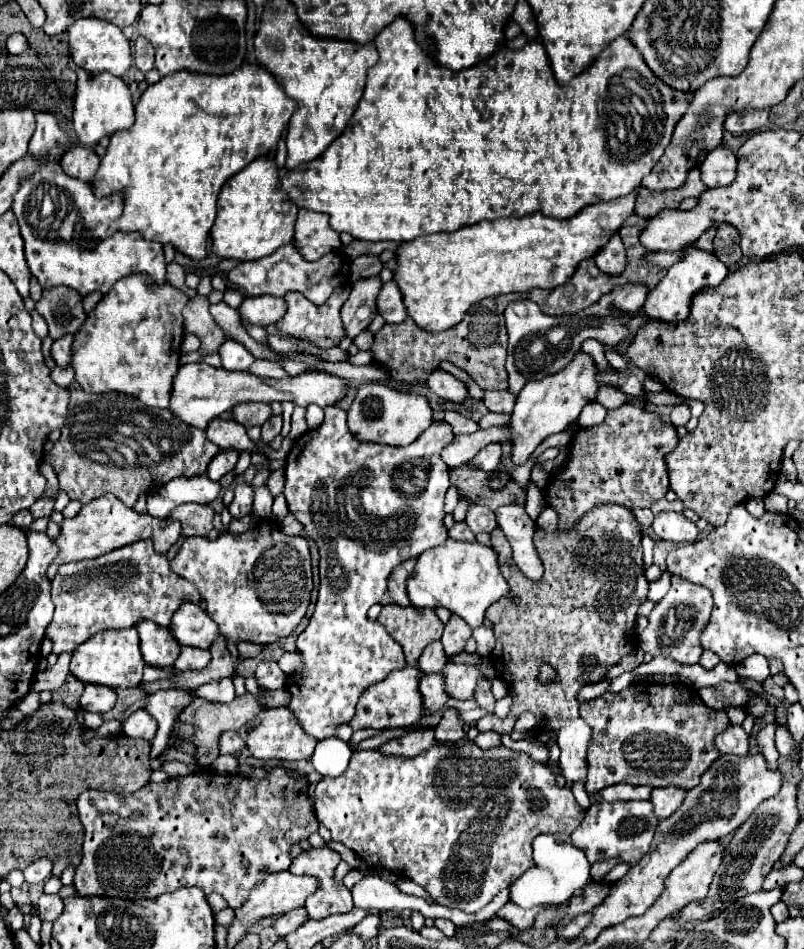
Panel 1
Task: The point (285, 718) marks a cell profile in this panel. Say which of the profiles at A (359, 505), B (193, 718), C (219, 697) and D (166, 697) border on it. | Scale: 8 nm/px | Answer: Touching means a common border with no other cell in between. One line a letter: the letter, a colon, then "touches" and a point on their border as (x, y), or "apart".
A: touches (300, 726)
B: touches (250, 720)
C: apart
D: apart

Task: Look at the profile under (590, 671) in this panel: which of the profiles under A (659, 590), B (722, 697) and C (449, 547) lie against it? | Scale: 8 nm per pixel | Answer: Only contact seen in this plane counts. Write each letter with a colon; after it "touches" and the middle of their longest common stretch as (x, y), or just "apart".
A: touches (647, 590)
B: apart
C: touches (502, 577)

